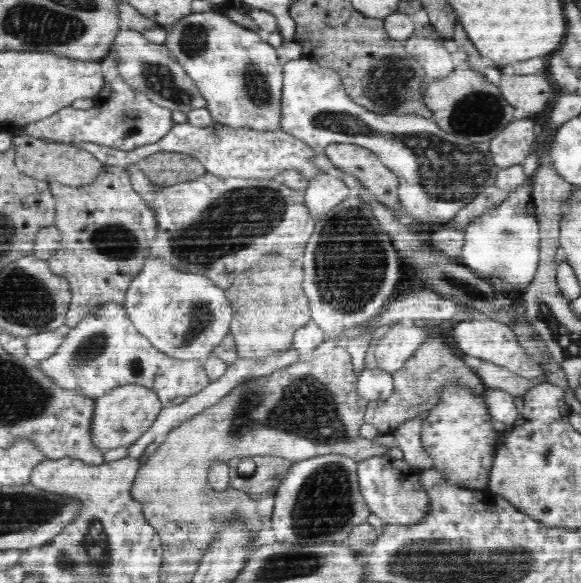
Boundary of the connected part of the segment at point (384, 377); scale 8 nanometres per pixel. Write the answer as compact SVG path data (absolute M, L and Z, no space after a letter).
M380 368L364 369L357 381L356 392L370 402L382 402L394 391L394 375Z

